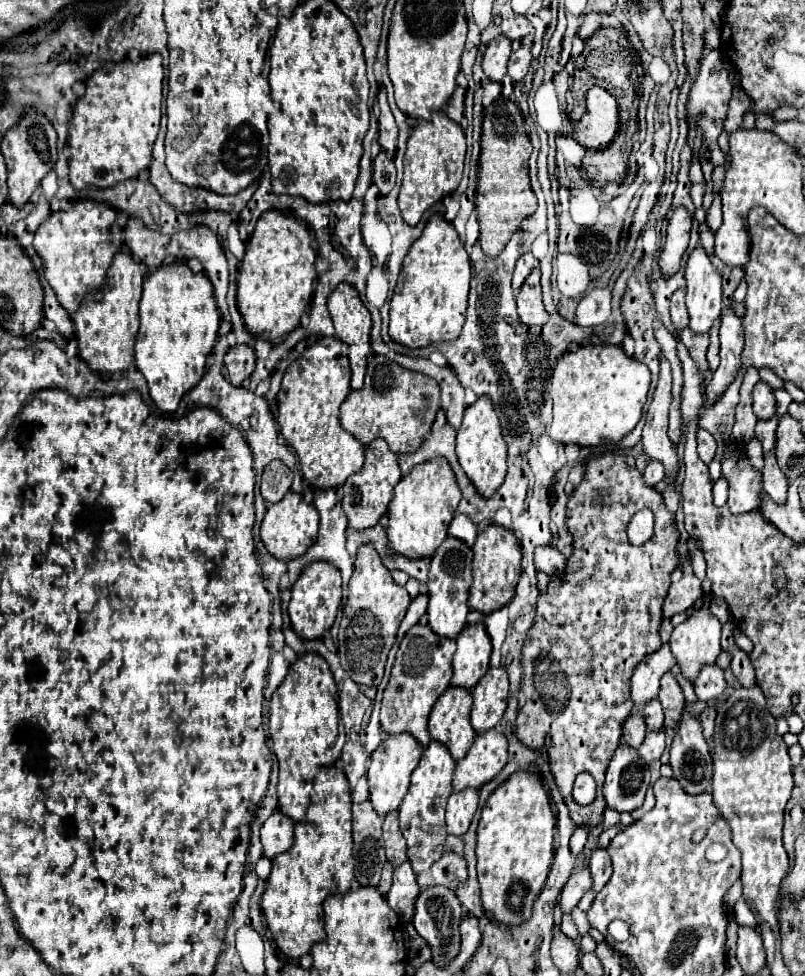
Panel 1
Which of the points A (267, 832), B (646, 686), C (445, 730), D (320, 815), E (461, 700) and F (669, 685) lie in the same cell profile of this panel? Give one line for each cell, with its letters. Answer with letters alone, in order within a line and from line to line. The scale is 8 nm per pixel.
A
B
C E
D
F

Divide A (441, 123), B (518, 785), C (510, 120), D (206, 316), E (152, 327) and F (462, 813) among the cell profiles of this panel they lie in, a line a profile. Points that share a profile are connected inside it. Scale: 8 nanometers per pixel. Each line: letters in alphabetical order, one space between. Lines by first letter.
A
B
C
D E
F

